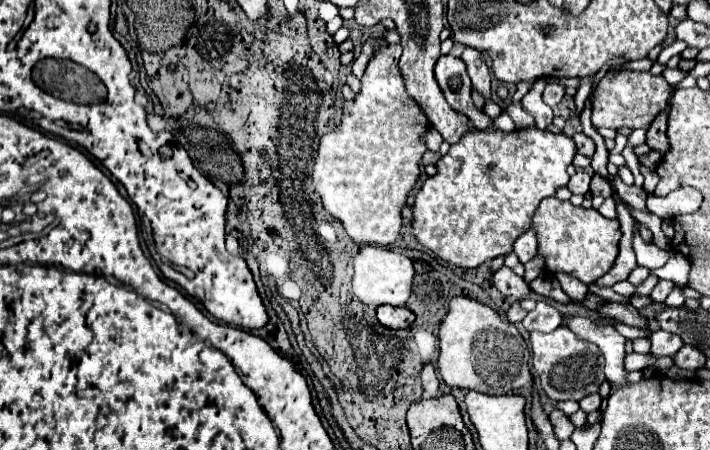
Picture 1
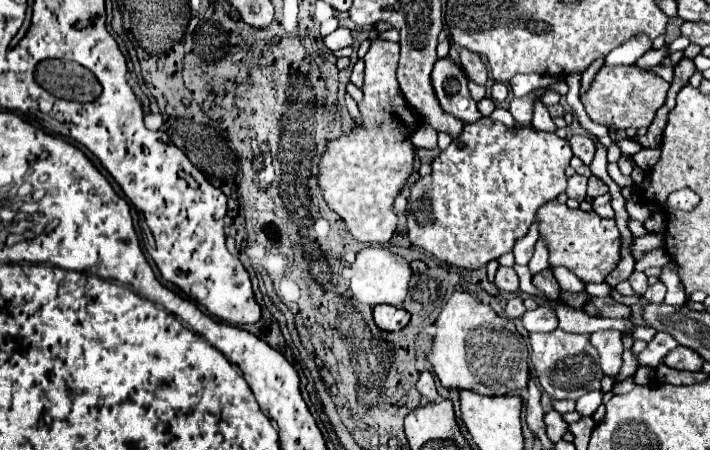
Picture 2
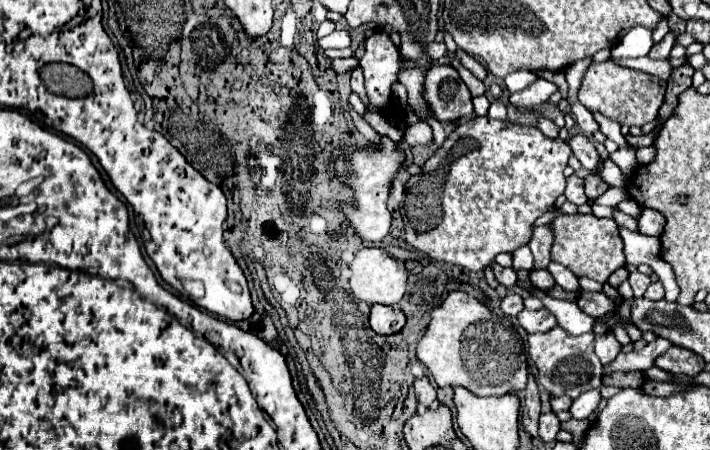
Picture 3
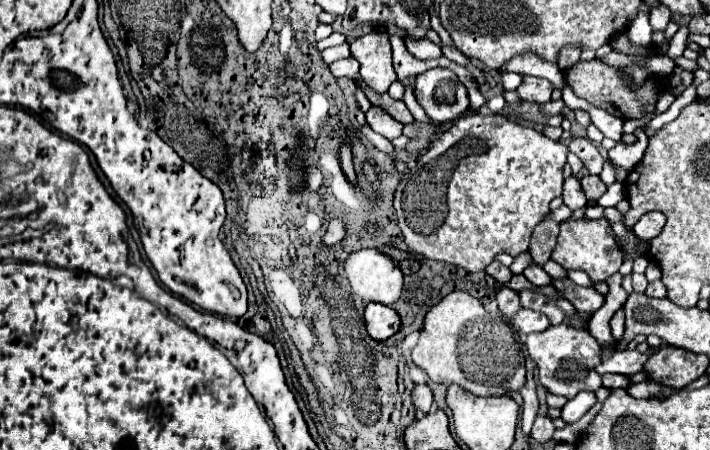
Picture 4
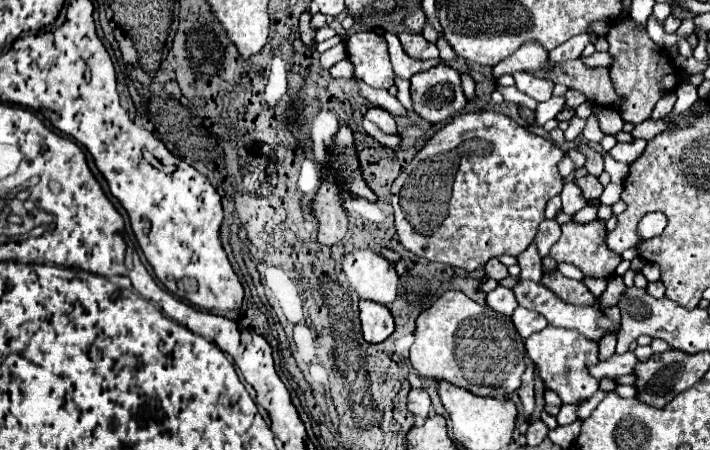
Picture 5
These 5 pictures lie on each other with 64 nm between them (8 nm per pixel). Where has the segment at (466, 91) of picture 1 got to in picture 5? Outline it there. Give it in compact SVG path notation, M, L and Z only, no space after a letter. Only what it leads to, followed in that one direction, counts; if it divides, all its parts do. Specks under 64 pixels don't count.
M446 64L414 74L410 78L410 96L414 112L430 124L450 120L466 106L460 74Z

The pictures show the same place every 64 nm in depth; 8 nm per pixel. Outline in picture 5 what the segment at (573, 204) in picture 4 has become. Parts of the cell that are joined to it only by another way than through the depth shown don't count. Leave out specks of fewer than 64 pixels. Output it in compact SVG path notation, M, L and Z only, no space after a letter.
M574 182L564 184L564 190L562 190L560 198L562 198L562 212L564 212L564 214L576 214L580 208L584 208L584 206L588 204L588 202L584 200L580 188L578 188Z

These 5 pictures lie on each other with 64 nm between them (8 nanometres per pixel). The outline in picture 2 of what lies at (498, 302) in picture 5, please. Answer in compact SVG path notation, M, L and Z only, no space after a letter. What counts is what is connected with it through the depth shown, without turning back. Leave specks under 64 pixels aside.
M514 296L512 300L508 300L504 312L506 312L506 316L508 316L510 320L520 318L520 316L526 312L526 308L524 308L524 304L522 304L522 298L520 298L520 296Z

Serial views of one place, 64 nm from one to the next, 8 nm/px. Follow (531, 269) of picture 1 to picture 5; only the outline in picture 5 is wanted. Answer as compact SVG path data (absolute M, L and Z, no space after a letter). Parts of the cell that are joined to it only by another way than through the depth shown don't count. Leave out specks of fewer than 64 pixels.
M546 220L546 222L540 224L534 242L538 244L538 252L540 252L542 258L550 252L550 246L556 244L558 238L560 238L560 224L558 224L558 222L554 222L554 220Z

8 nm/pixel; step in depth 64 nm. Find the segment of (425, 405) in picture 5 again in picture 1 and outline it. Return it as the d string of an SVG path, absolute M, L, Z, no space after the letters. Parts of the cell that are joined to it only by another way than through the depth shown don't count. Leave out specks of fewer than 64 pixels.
M426 364L424 368L422 368L422 388L424 388L424 392L426 392L426 396L430 396L430 398L436 398L438 396L438 378L436 378L436 372L434 372L434 368L430 366L430 364Z

